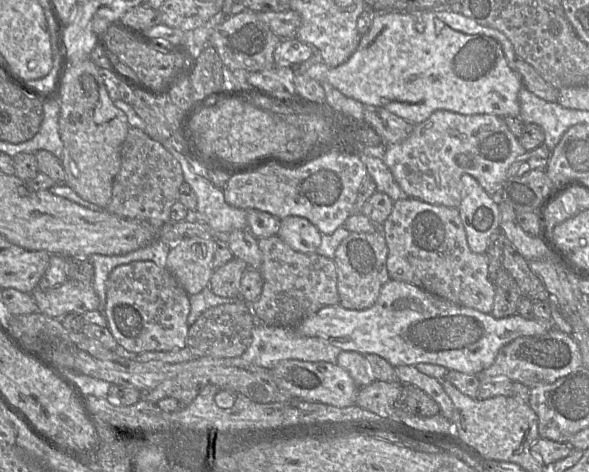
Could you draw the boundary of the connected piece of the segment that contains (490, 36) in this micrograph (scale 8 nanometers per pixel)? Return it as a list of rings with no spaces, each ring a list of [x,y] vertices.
[[[438,11],[372,16],[369,31],[361,36],[356,51],[343,64],[329,67],[323,62],[313,65],[302,63],[291,67],[319,83],[329,83],[345,96],[363,105],[382,107],[416,125],[425,121],[436,110],[448,110],[463,115],[519,117],[518,94],[524,85],[515,60],[513,45],[502,32],[482,26],[461,12]]]

